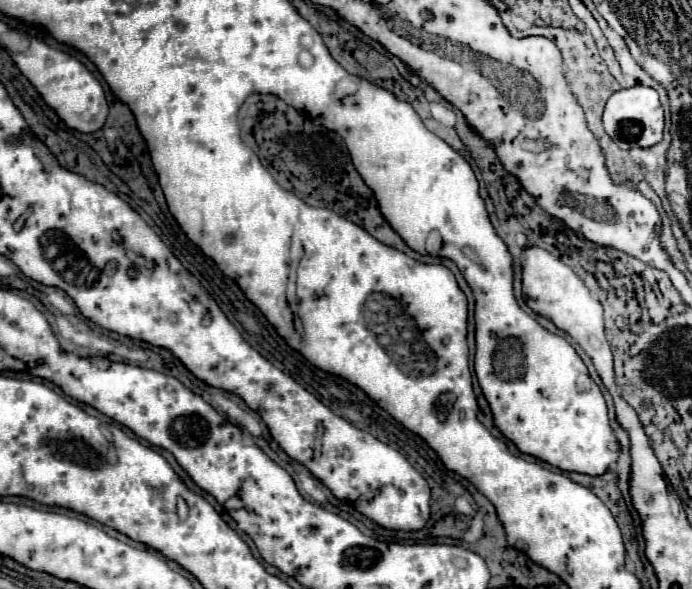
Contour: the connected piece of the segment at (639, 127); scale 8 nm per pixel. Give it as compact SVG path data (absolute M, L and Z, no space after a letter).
M633 86L633 88L623 88L619 92L615 92L605 106L603 112L603 126L605 132L619 142L639 148L649 148L655 146L663 140L663 128L665 128L665 112L663 112L663 104L659 100L659 94L655 88L649 86Z

